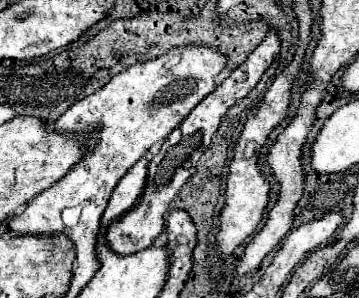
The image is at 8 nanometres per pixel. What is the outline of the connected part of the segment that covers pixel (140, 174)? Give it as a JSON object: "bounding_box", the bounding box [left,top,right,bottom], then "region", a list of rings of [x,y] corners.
{"bounding_box":[100,154,150,242],"region":[[[146,154],[144,158],[140,158],[124,176],[122,180],[116,184],[112,196],[110,196],[110,202],[102,214],[102,220],[100,220],[100,232],[102,232],[102,240],[106,242],[104,238],[104,232],[106,232],[106,226],[108,222],[112,222],[114,218],[118,218],[120,214],[124,214],[128,208],[132,208],[144,188],[144,182],[146,182],[146,164],[150,162],[150,154]]]}

